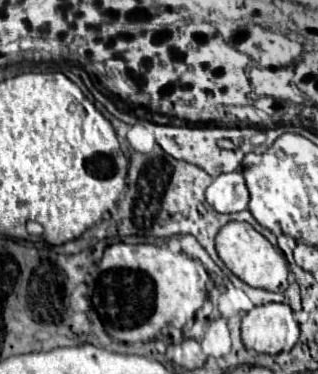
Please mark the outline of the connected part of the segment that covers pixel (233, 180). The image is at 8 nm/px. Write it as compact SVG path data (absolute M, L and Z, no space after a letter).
M241 171L221 173L205 191L207 203L219 213L239 213L247 209L249 191Z

